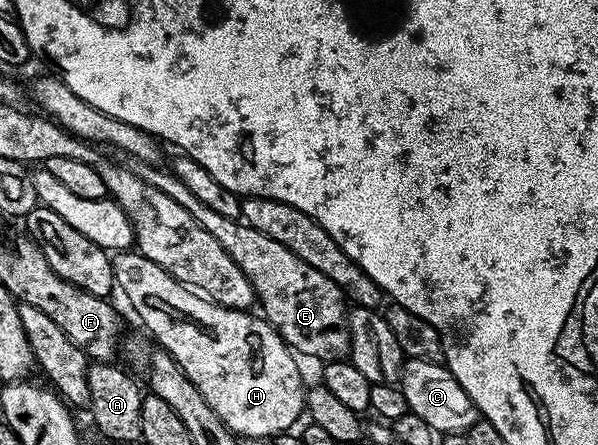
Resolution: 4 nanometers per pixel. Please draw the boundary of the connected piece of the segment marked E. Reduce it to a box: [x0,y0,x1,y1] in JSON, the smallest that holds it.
[129,160,351,363]

